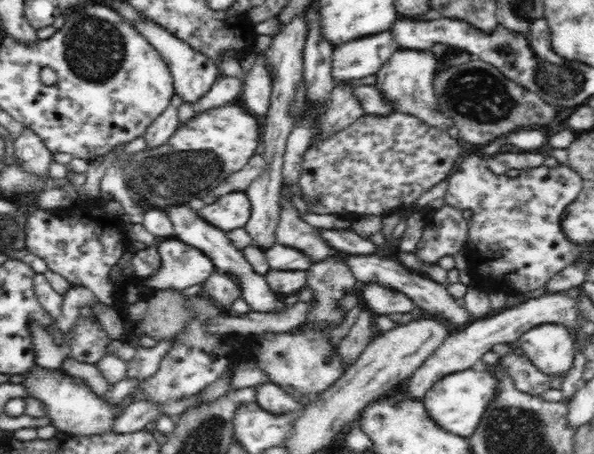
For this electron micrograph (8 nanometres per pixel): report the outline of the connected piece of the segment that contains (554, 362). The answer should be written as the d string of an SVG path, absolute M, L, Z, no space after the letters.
M539 324L520 336L519 347L549 377L565 377L573 367L574 339L562 324Z

